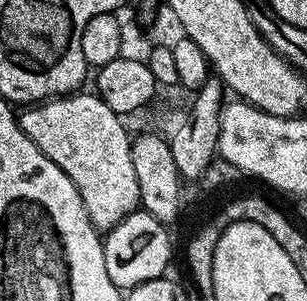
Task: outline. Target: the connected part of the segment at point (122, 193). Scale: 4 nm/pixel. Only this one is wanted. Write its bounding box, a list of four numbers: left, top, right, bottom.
[19,91,141,231]

